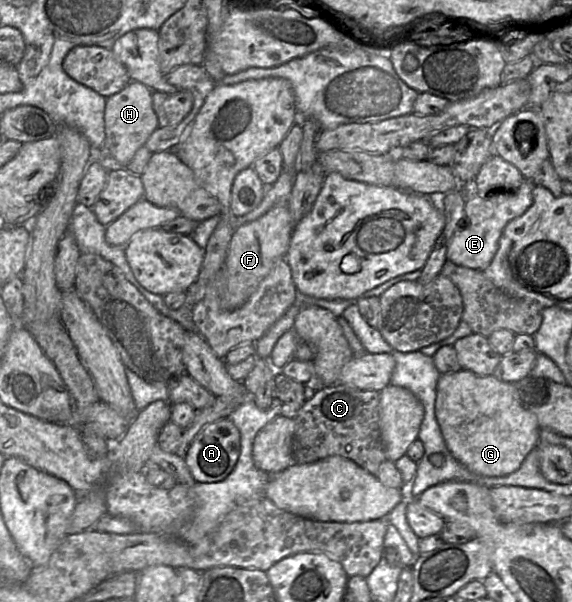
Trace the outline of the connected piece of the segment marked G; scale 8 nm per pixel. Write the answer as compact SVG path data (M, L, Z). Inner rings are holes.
M466 369L441 374L436 389L435 415L449 452L479 475L500 477L515 472L539 443L537 417L522 404L516 384L504 382L493 375L479 376Z

